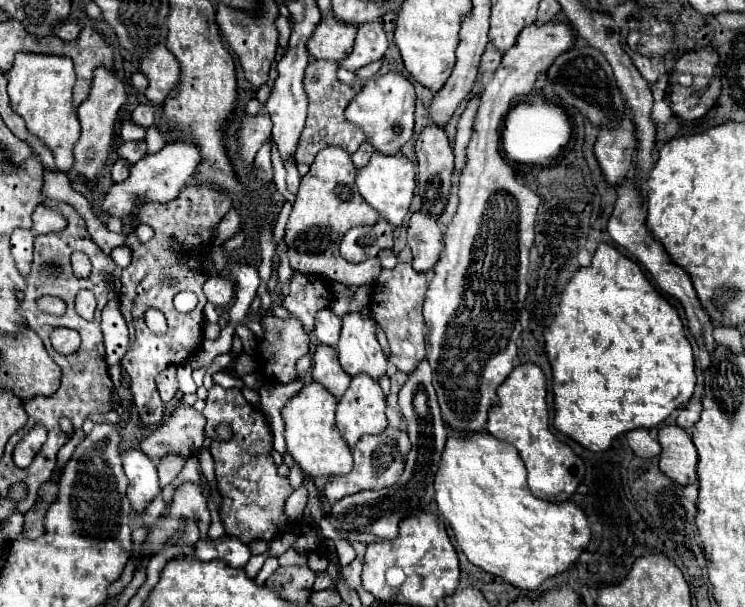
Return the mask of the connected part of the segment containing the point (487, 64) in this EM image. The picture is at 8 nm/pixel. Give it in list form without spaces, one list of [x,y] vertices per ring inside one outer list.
[[[488,46],[486,52],[484,52],[484,56],[482,56],[482,62],[480,62],[480,72],[482,72],[482,74],[484,74],[484,72],[488,72],[488,74],[494,72],[494,70],[500,66],[502,56],[504,56],[502,50],[498,50],[498,48],[494,48],[494,46]]]

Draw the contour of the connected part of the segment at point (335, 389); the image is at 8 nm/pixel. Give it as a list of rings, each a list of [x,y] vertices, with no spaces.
[[[318,344],[316,352],[314,352],[314,362],[312,362],[312,378],[316,382],[320,382],[322,386],[326,386],[336,398],[340,398],[350,380],[348,374],[342,370],[340,362],[338,362],[338,352],[332,346],[326,344]]]

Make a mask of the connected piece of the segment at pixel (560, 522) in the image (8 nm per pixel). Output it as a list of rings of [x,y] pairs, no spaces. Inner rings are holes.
[[[448,430],[448,434],[450,438],[434,482],[436,502],[440,514],[450,522],[466,558],[474,566],[486,570],[488,574],[500,576],[504,582],[520,590],[538,590],[548,578],[570,570],[590,542],[590,524],[584,510],[574,502],[554,504],[536,498],[526,484],[524,462],[510,444],[498,442],[486,432],[470,434],[466,438],[454,434],[454,430]]]

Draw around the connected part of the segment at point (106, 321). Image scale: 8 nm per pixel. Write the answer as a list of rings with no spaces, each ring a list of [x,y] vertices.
[[[112,286],[110,292],[110,302],[106,310],[102,310],[102,332],[104,332],[104,346],[106,346],[106,362],[120,364],[124,352],[128,350],[128,328],[126,322],[120,314],[120,304],[118,304],[118,294]]]

